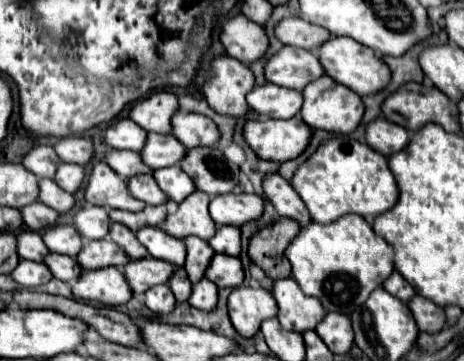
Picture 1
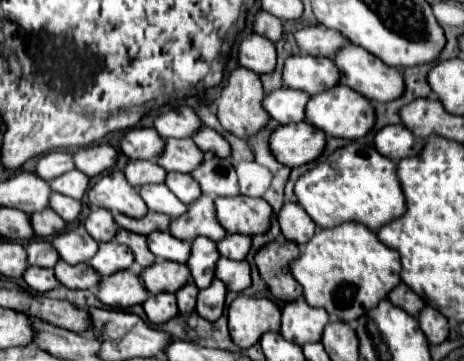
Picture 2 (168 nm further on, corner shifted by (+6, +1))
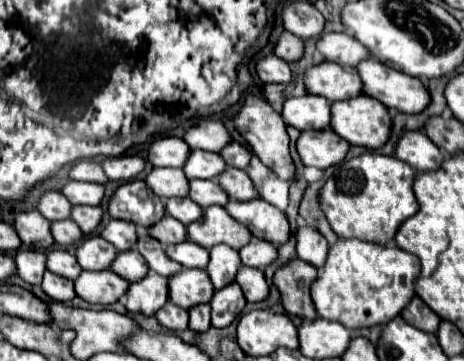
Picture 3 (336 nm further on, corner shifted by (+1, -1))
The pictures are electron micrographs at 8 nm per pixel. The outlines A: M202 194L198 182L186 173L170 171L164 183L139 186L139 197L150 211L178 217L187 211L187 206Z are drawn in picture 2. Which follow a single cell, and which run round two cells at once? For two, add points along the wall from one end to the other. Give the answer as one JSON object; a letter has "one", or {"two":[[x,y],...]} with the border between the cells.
{"A":{"two":[[164,183],[175,195],[187,205]]}}

